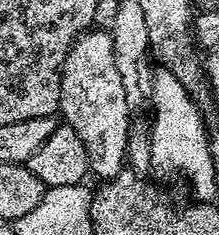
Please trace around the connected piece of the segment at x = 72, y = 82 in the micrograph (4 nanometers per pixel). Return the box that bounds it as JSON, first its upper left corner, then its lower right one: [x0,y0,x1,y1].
[58,30,132,182]

